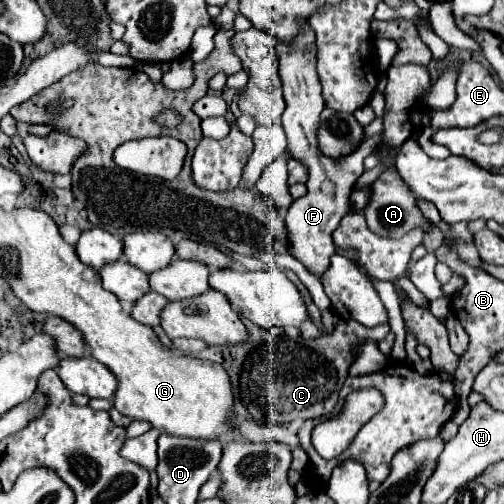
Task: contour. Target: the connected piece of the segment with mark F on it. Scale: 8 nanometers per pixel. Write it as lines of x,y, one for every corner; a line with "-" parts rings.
306,26
292,46
296,50
280,58
280,76
284,82
284,98
286,98
282,128
288,136
288,154
308,168
308,182
306,182
308,194
292,202
292,206
286,212
286,226
288,226
292,256
300,260
310,272
322,276
330,266
330,256
334,254
332,232
340,224
342,216
350,212
352,186
364,172
362,168
364,158
372,154
376,144
382,142
382,132
364,140
358,152
352,154
350,158
344,158
340,162
326,158
318,148
318,120
320,112
324,110
324,100
320,94
320,80
316,74
316,48
314,48
312,28

